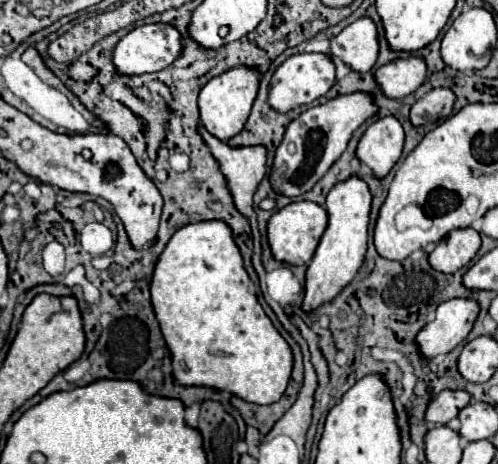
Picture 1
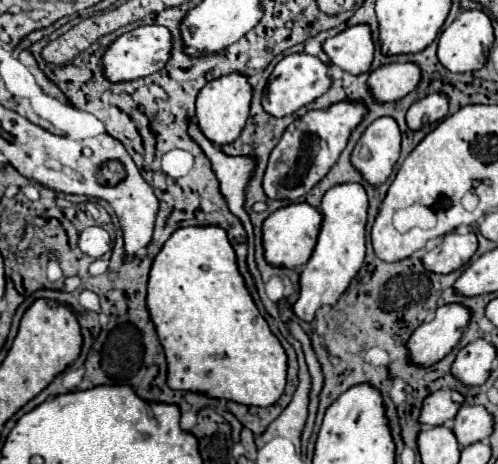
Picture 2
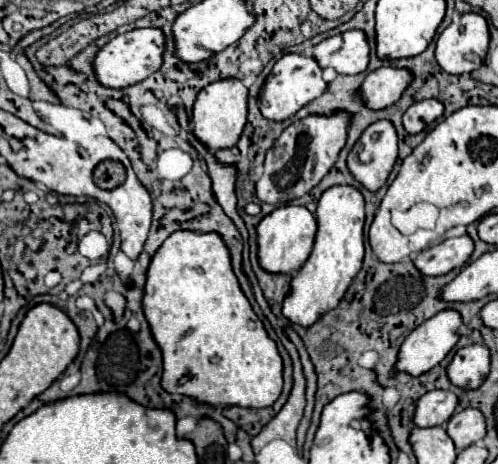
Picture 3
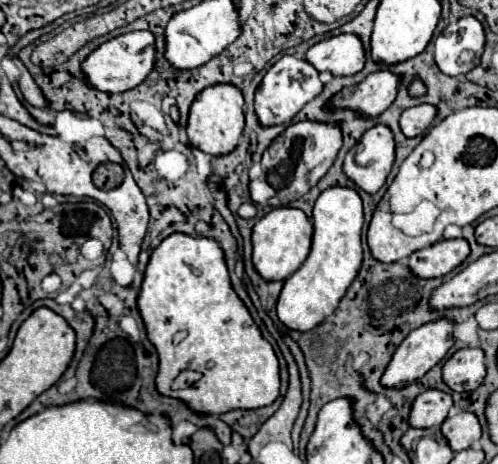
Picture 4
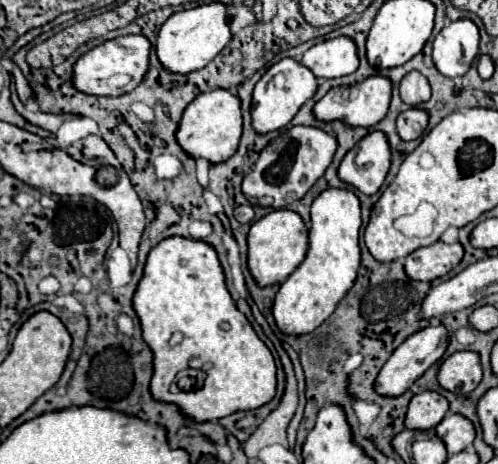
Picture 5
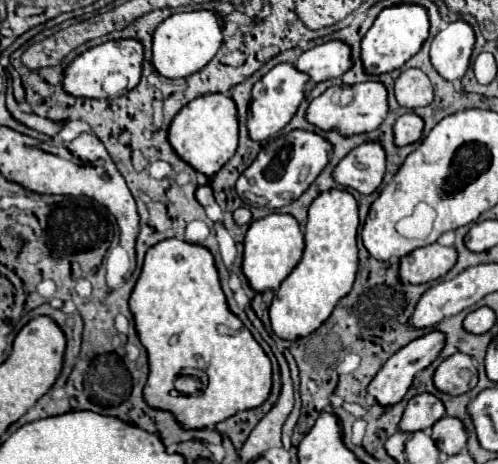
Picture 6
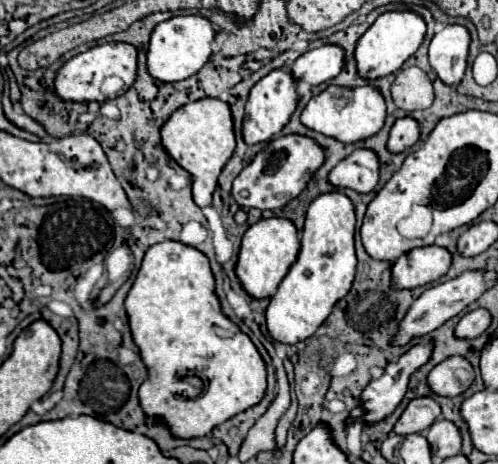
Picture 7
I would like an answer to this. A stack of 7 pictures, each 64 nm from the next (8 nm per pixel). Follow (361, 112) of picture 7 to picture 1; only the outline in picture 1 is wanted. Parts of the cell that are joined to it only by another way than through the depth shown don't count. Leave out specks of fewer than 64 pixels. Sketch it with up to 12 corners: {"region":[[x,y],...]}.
{"region":[[410,56],[384,64],[376,82],[388,98],[422,86],[428,66]]}

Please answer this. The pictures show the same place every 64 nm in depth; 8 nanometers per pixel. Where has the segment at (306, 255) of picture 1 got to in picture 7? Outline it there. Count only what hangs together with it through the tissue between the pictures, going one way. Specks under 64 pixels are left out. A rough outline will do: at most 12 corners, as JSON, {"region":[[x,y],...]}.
{"region":[[288,218],[244,232],[236,274],[248,294],[278,290],[300,254]]}

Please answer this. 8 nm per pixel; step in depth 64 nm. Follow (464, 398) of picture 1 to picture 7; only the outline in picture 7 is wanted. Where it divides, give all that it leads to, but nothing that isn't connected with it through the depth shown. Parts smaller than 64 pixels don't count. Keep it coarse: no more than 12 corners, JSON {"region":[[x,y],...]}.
{"region":[[430,396],[414,398],[396,422],[402,436],[430,428],[442,416]]}

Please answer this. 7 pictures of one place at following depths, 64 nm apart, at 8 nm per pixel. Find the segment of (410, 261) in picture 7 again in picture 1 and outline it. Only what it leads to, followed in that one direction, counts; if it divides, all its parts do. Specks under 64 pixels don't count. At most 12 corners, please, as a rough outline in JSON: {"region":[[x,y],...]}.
{"region":[[456,228],[430,254],[432,268],[450,274],[468,266],[482,240]]}

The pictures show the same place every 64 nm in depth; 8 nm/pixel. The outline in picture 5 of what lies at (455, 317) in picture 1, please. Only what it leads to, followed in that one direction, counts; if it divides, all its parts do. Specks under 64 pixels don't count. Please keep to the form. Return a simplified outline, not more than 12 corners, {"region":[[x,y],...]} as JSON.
{"region":[[444,324],[408,336],[376,378],[378,394],[400,396],[444,356]]}

